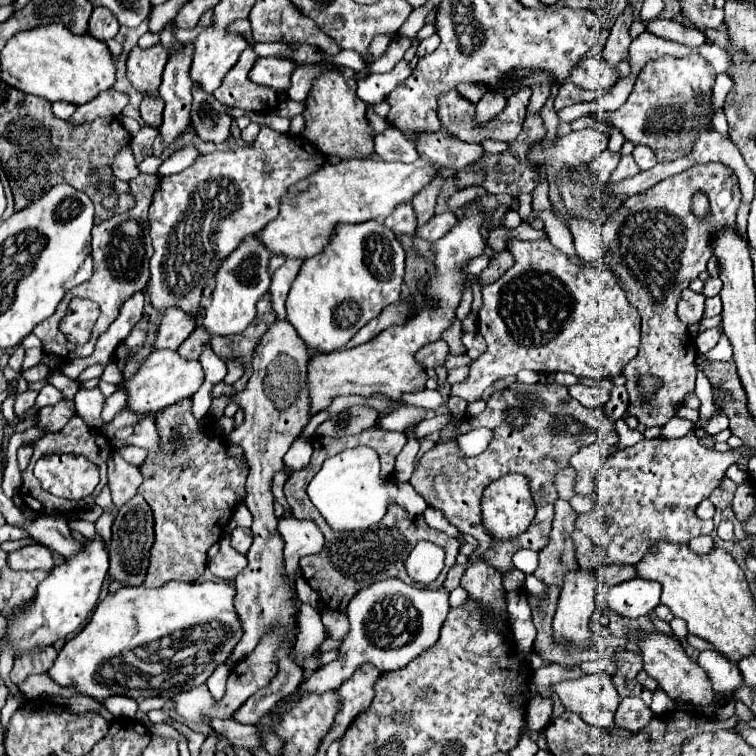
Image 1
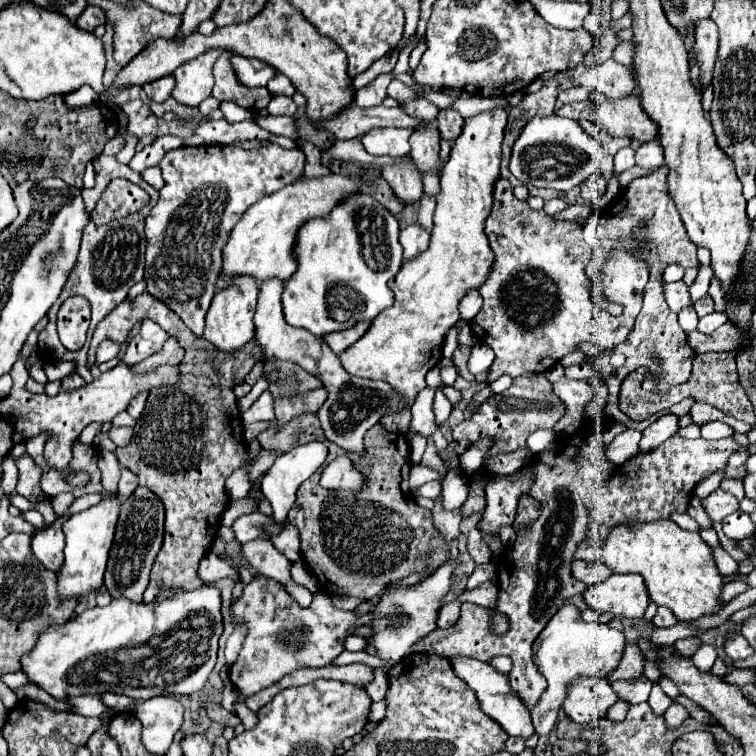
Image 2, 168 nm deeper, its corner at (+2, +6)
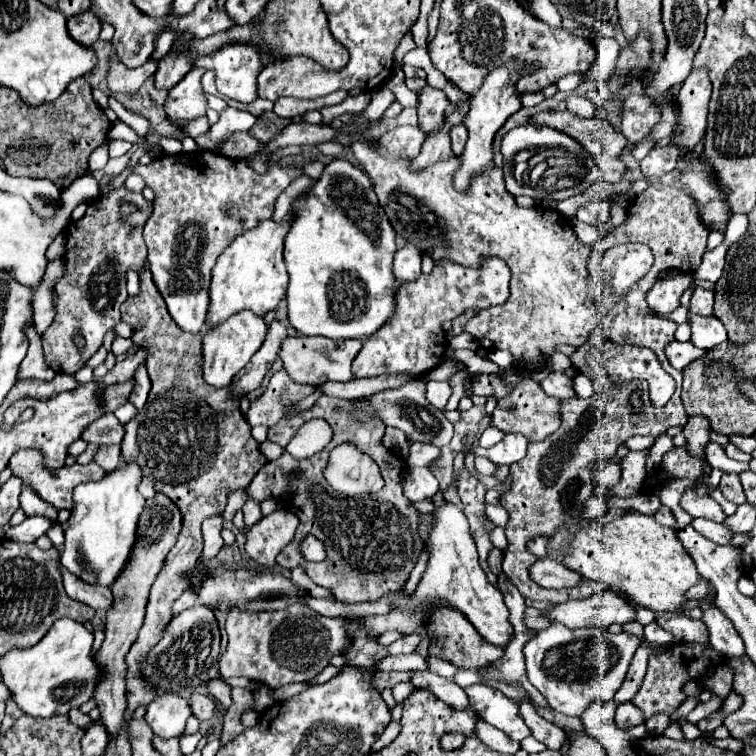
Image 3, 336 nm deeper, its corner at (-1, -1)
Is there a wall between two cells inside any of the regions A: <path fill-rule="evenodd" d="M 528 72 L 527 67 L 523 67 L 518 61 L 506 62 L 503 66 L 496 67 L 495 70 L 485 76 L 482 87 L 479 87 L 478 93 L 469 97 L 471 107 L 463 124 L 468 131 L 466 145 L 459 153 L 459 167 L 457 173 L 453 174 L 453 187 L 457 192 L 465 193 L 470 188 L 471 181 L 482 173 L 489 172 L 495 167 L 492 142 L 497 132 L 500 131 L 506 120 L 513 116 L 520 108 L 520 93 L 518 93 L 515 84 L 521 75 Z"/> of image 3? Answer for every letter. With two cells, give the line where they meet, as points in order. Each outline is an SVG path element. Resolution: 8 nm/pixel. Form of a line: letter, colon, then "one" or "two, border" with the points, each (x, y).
A: one

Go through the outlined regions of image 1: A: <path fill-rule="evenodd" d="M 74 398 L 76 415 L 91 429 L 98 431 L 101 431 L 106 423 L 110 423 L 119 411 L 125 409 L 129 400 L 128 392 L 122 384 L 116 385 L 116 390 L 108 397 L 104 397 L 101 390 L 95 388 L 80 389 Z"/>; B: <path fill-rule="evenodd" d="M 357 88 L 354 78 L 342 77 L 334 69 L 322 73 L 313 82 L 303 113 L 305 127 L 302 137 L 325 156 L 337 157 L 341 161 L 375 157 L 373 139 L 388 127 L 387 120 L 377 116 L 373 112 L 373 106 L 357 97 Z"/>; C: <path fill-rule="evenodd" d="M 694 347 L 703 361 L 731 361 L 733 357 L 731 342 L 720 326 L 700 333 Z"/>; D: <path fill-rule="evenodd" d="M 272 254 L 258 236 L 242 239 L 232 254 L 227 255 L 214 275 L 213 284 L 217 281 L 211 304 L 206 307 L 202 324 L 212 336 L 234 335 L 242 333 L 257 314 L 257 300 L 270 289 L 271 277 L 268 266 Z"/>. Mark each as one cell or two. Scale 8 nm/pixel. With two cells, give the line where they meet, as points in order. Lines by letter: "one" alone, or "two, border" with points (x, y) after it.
A: two, border (105, 397), (100, 410), (100, 416), (105, 424)
B: two, border (368, 105), (367, 118), (375, 134)
C: two, border (721, 331), (717, 342), (700, 356)
D: one

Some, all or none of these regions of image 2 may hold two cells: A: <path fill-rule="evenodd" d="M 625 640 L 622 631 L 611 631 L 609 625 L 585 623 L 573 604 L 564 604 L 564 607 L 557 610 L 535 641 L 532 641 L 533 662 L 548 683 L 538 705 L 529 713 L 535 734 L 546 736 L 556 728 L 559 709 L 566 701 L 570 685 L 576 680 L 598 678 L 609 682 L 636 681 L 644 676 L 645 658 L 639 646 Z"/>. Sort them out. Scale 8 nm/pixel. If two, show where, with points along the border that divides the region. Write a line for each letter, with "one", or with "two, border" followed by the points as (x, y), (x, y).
A: two, border (626, 642), (621, 660), (608, 679)

